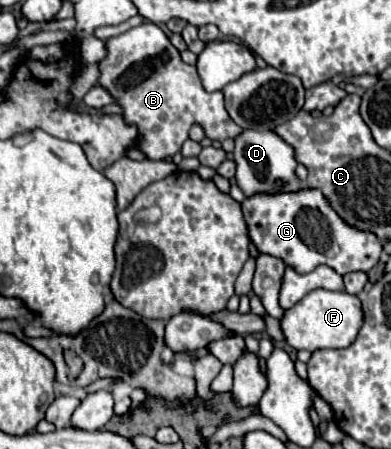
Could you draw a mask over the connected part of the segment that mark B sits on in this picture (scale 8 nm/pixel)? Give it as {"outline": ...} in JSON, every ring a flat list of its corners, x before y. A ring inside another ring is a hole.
{"outline":[[144,22,120,36,108,38,106,48,108,56,100,62,102,74,98,84,112,92,124,108,124,118,140,128,140,150,148,158,162,160,180,152,194,122,204,128,208,138,220,142,226,138,236,138,242,132,242,128,228,116,222,92,206,92,202,88,196,68,180,60,178,50,156,24]]}

